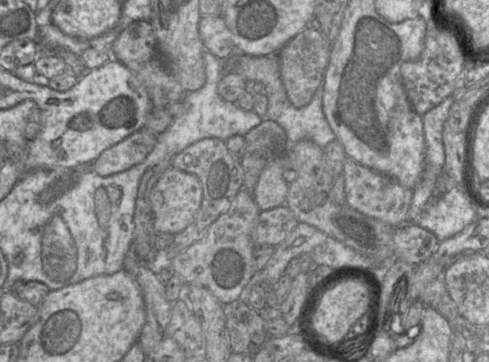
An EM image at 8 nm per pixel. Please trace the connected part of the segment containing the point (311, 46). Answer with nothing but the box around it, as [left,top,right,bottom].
[276,27,331,108]

